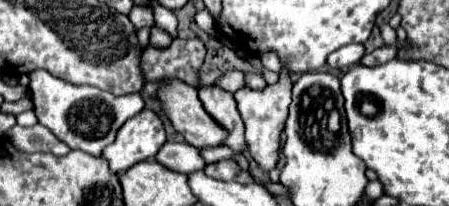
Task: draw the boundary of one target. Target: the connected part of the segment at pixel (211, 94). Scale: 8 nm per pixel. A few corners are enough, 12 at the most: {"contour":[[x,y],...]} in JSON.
{"contour":[[198,89],[204,109],[228,129],[226,145],[244,151],[244,123],[234,95]]}

